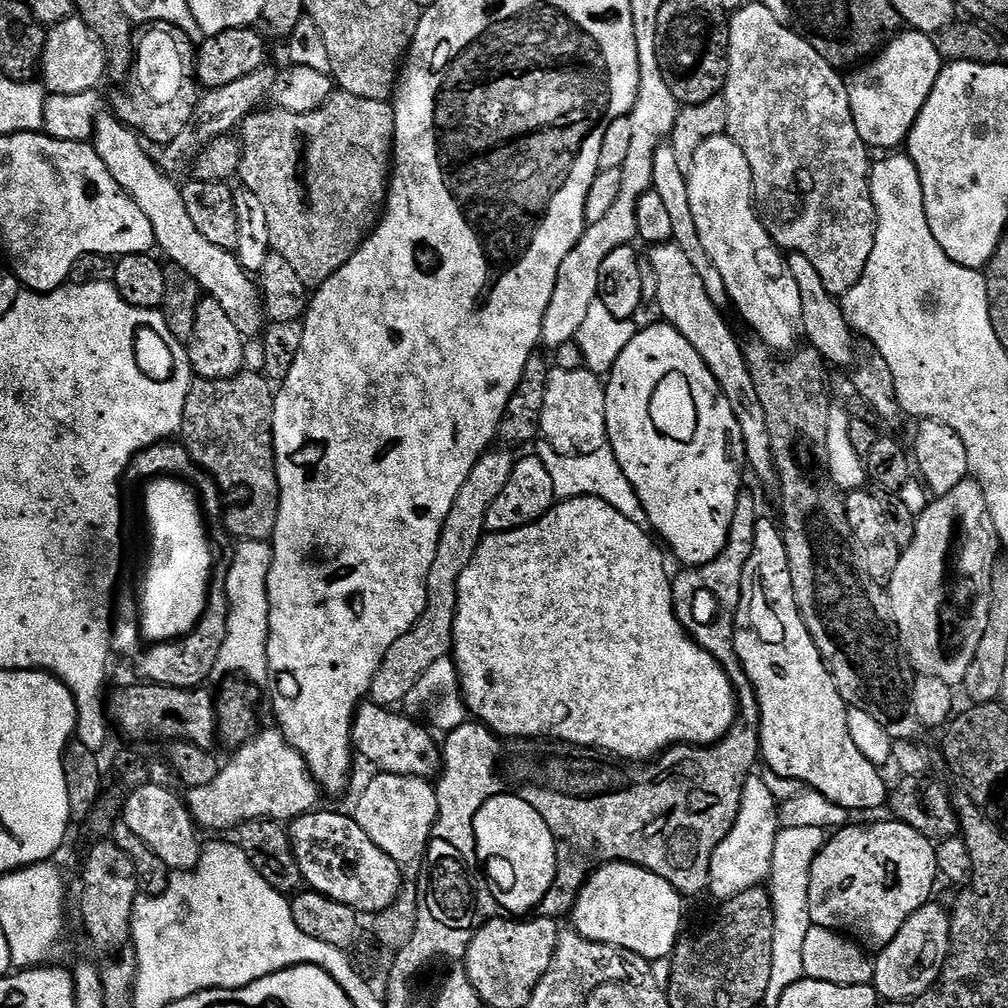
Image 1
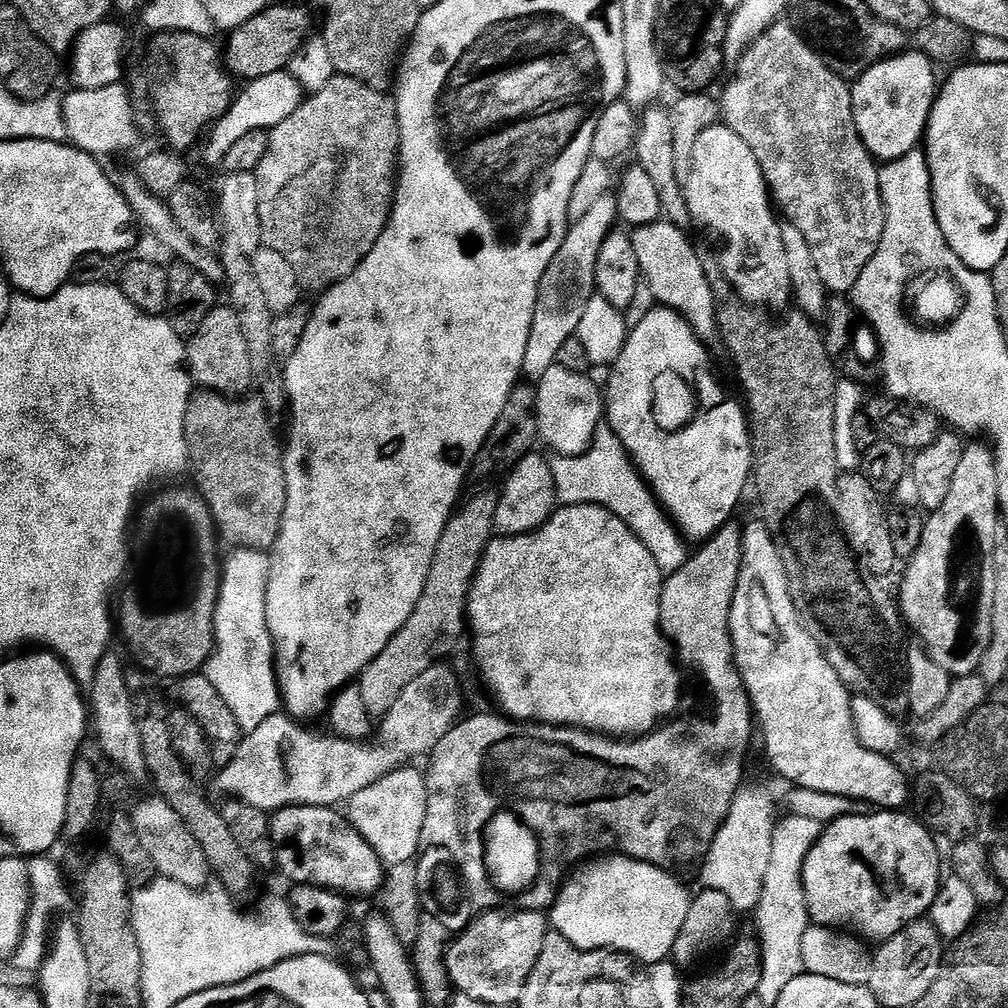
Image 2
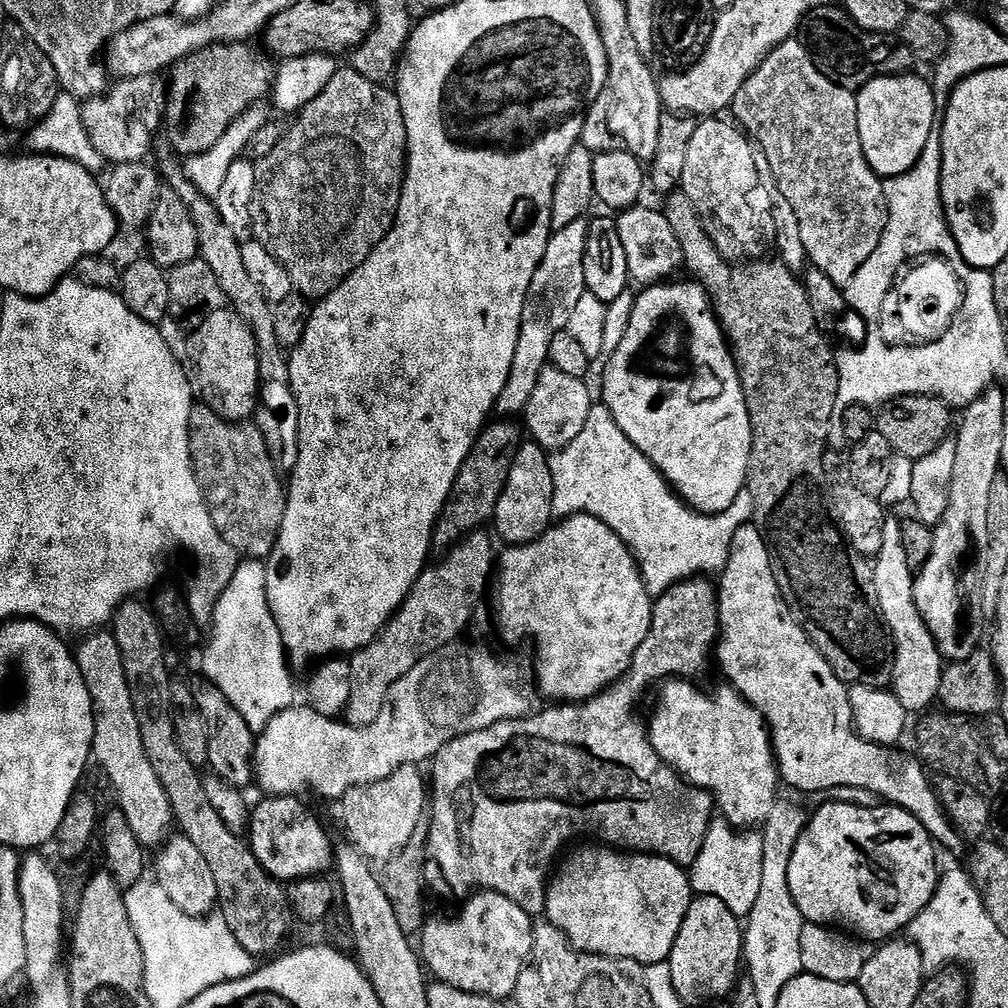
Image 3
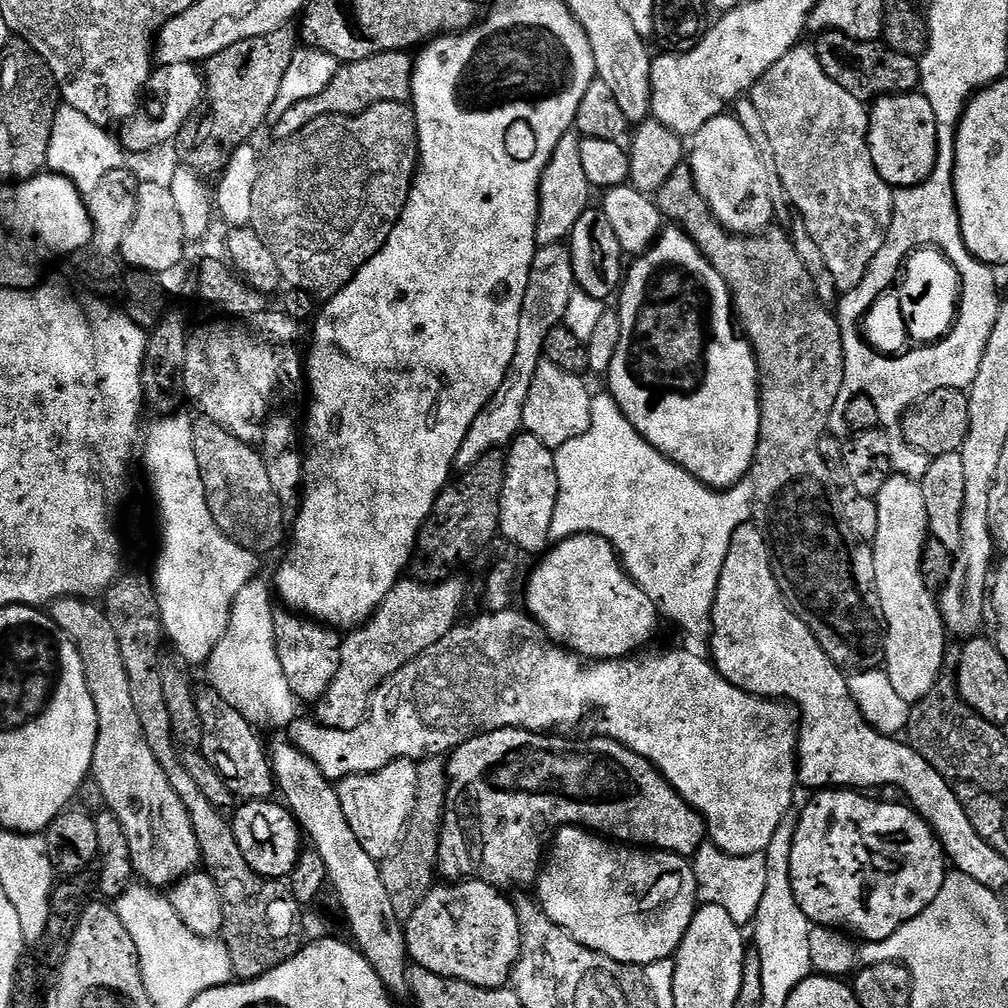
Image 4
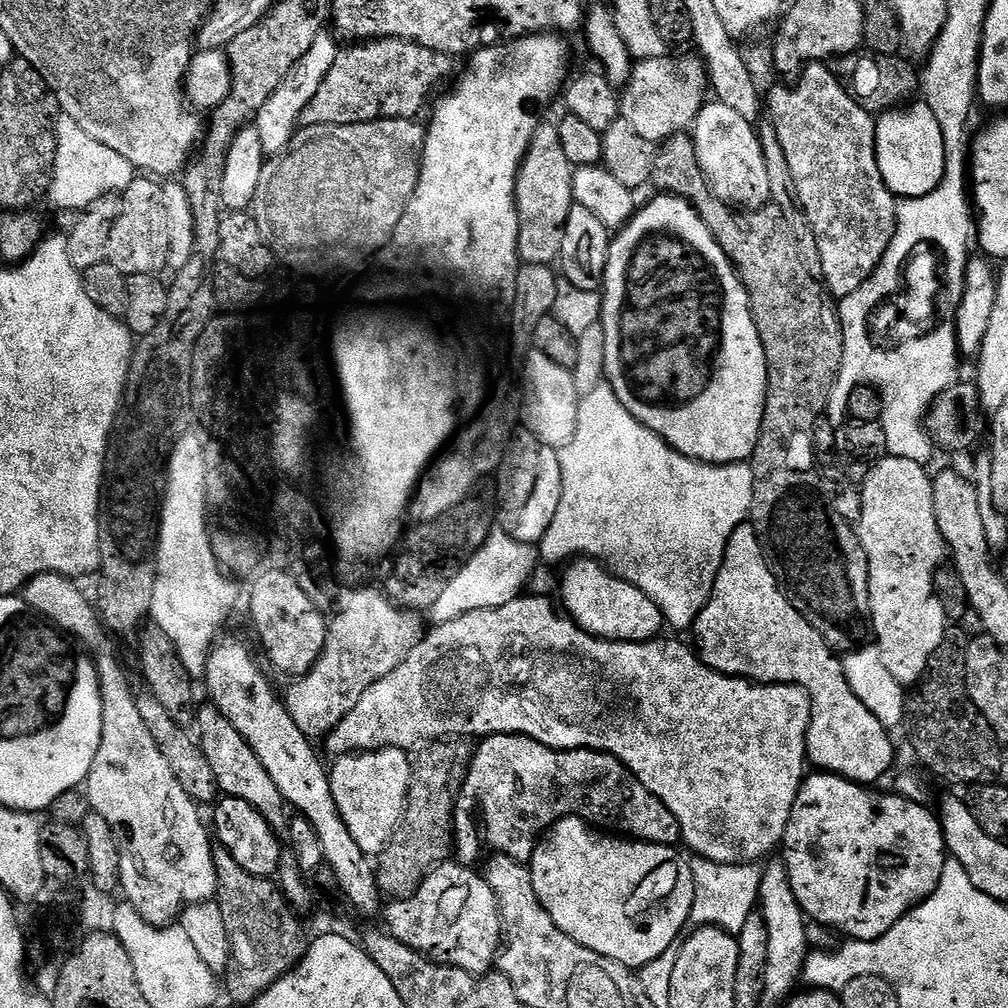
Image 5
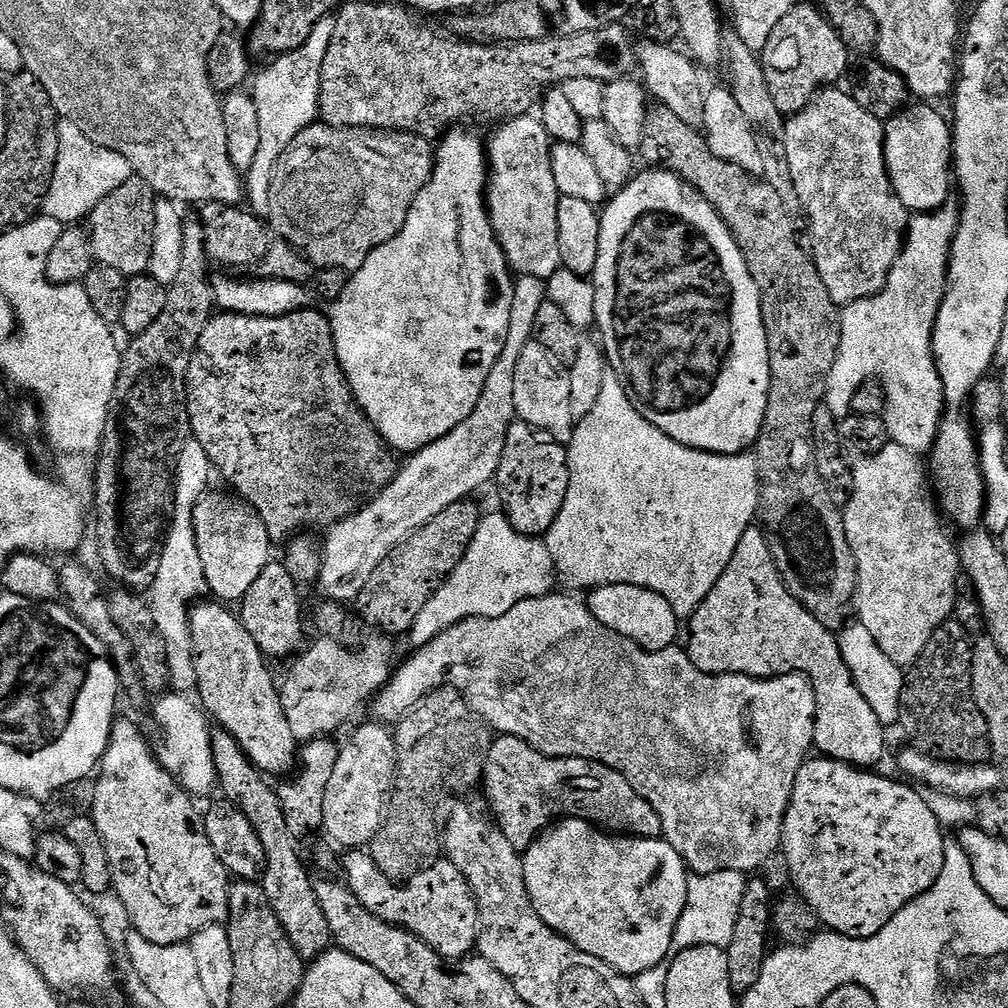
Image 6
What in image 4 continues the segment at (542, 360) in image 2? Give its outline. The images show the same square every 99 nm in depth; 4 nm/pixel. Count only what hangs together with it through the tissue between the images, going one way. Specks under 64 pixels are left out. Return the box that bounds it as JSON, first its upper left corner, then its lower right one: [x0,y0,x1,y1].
[454,244,577,469]

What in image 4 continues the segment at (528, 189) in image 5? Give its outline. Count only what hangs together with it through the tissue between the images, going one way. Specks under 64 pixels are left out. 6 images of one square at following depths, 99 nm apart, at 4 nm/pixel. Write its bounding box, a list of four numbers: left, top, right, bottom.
[536,131,594,248]

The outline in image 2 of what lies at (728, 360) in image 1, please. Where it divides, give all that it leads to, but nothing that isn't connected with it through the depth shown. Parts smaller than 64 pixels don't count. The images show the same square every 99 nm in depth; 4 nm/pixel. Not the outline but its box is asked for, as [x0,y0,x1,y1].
[631,218,720,346]

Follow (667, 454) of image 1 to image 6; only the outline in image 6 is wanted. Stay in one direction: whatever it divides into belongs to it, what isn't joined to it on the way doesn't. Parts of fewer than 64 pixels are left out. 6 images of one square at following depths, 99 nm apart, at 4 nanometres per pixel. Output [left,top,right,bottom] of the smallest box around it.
[590,171,770,456]

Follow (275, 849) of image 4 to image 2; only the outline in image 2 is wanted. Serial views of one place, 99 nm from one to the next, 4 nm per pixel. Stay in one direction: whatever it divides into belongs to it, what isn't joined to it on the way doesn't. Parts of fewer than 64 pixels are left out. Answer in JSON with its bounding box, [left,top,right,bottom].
[271,806,386,897]

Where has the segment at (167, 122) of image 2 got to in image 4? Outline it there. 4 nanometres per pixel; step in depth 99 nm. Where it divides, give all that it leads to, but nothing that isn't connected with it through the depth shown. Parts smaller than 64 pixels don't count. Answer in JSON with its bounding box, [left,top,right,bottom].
[174,27,298,178]

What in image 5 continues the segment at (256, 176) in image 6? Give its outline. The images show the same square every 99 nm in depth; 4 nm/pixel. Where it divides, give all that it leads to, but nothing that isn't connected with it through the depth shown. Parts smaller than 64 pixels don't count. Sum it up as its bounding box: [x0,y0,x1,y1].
[254,30,337,153]

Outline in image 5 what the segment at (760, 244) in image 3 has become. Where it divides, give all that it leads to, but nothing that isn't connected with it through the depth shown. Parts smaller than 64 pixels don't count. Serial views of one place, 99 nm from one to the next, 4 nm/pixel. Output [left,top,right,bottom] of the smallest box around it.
[691,102,772,210]

